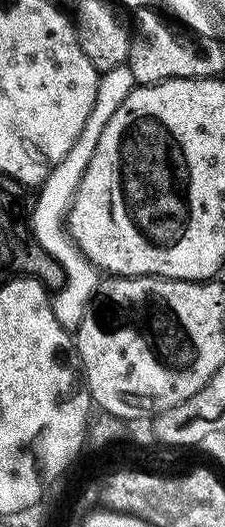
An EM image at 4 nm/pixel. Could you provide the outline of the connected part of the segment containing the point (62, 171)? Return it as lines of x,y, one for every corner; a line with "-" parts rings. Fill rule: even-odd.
121,64
112,69
102,70
97,97
93,99
93,111
89,111
89,119
85,119
85,127
81,127
81,135
77,135
77,143
69,147
69,155
53,167
53,171
46,177
42,185
38,186
39,198
35,206
29,209
29,228
32,234
38,229
65,229
67,210
71,206
71,200
75,197
75,191
79,186
79,180
85,175
85,167
89,167
89,159
93,159
93,151
97,151
97,139
101,139
101,131
105,131
105,123
113,119
117,107
129,99
129,95
137,88
133,79
133,71
129,71
127,64

